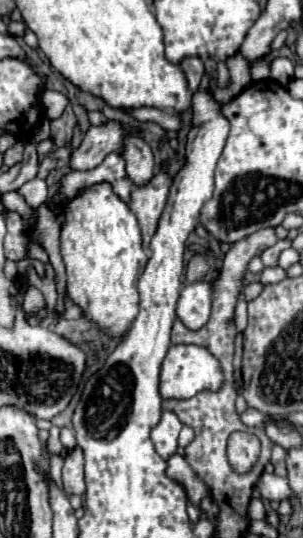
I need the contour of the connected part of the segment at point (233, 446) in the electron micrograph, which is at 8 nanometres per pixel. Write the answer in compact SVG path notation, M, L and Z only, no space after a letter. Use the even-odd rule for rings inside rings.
M233 432L229 436L227 456L231 466L237 472L243 474L251 470L251 466L257 462L257 456L259 456L259 438L247 432Z

